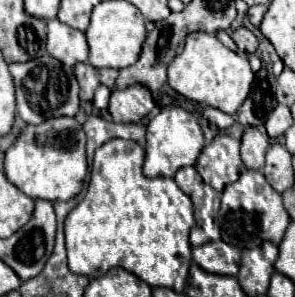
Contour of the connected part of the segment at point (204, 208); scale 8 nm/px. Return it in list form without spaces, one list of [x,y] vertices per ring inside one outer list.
[[[183,167],[175,175],[175,183],[187,193],[195,208],[196,226],[190,231],[189,241],[193,247],[221,238],[216,219],[220,210],[220,193],[206,184],[195,167]]]

